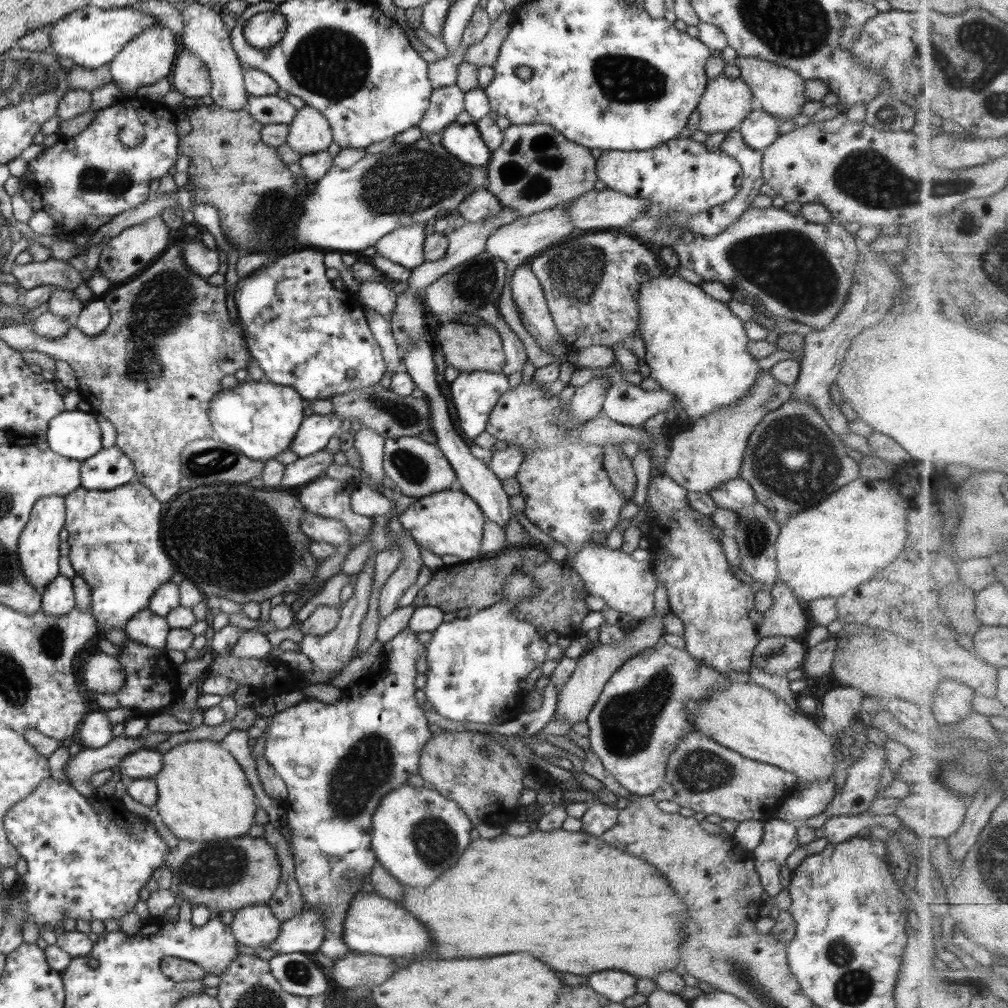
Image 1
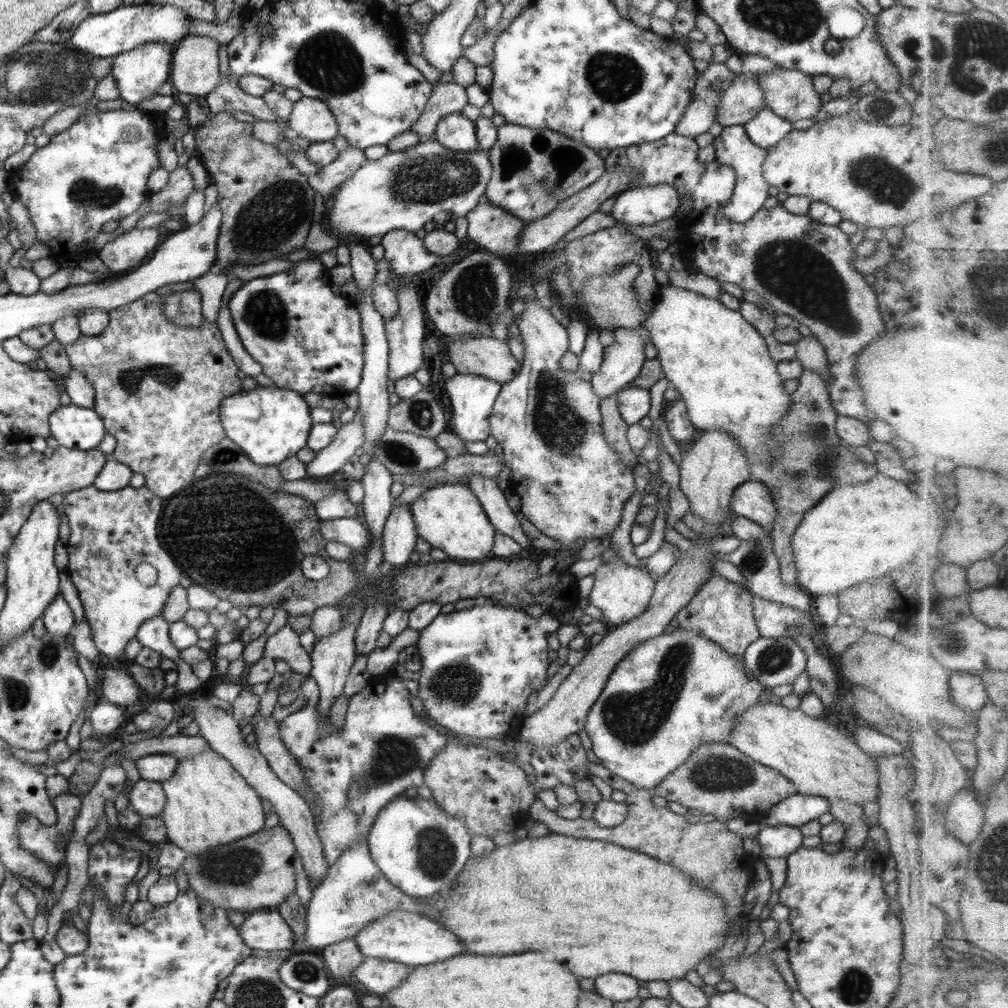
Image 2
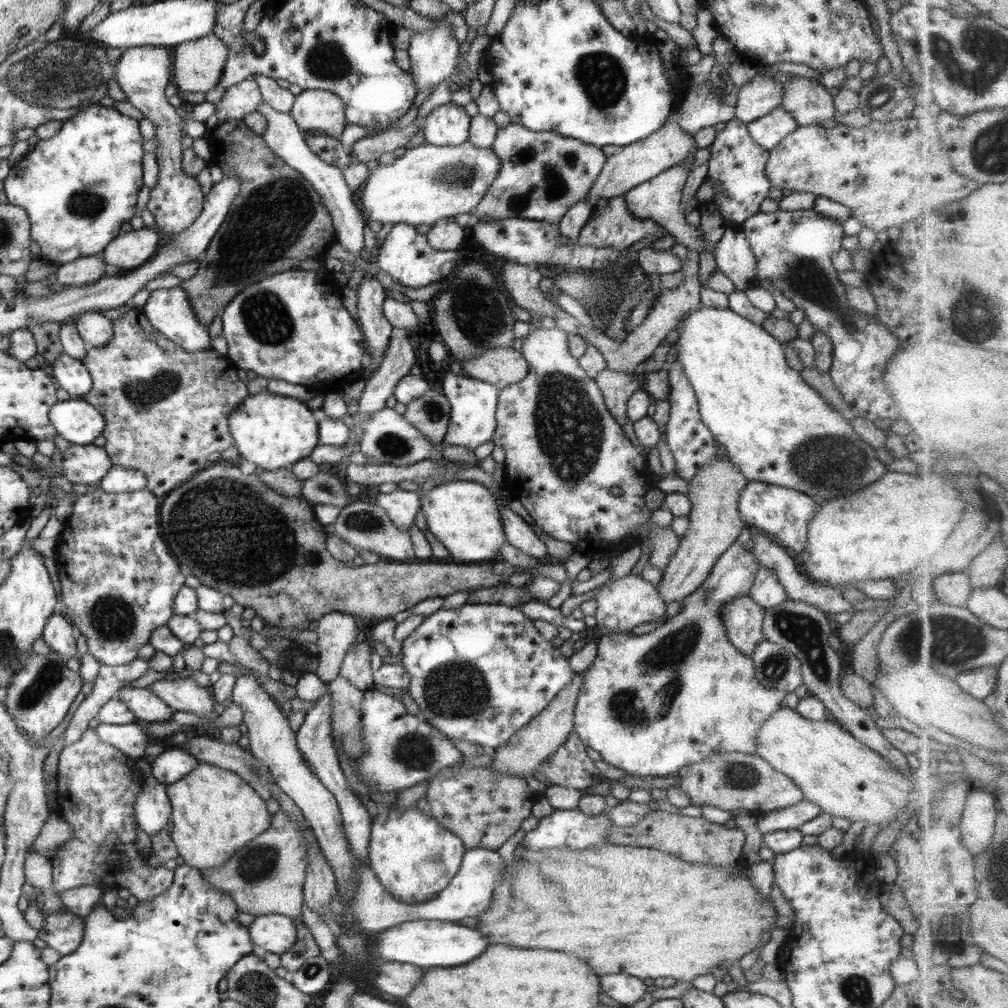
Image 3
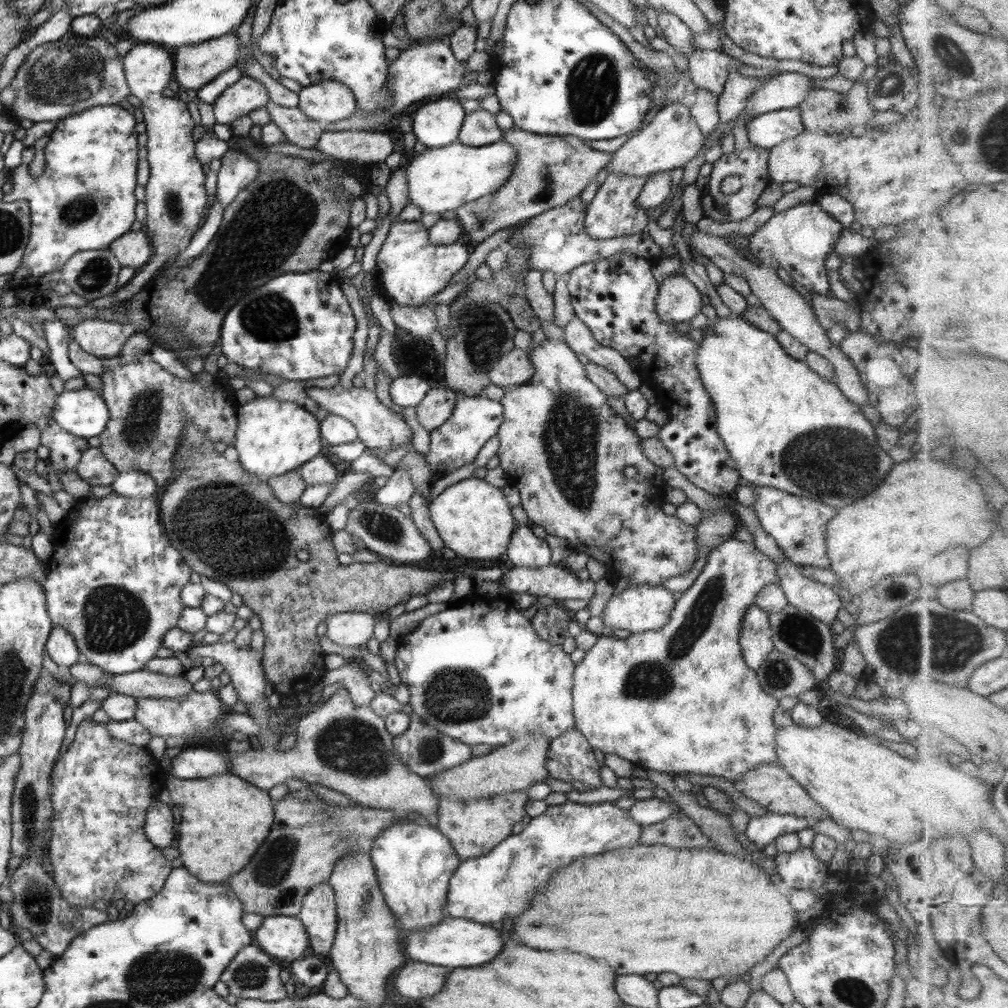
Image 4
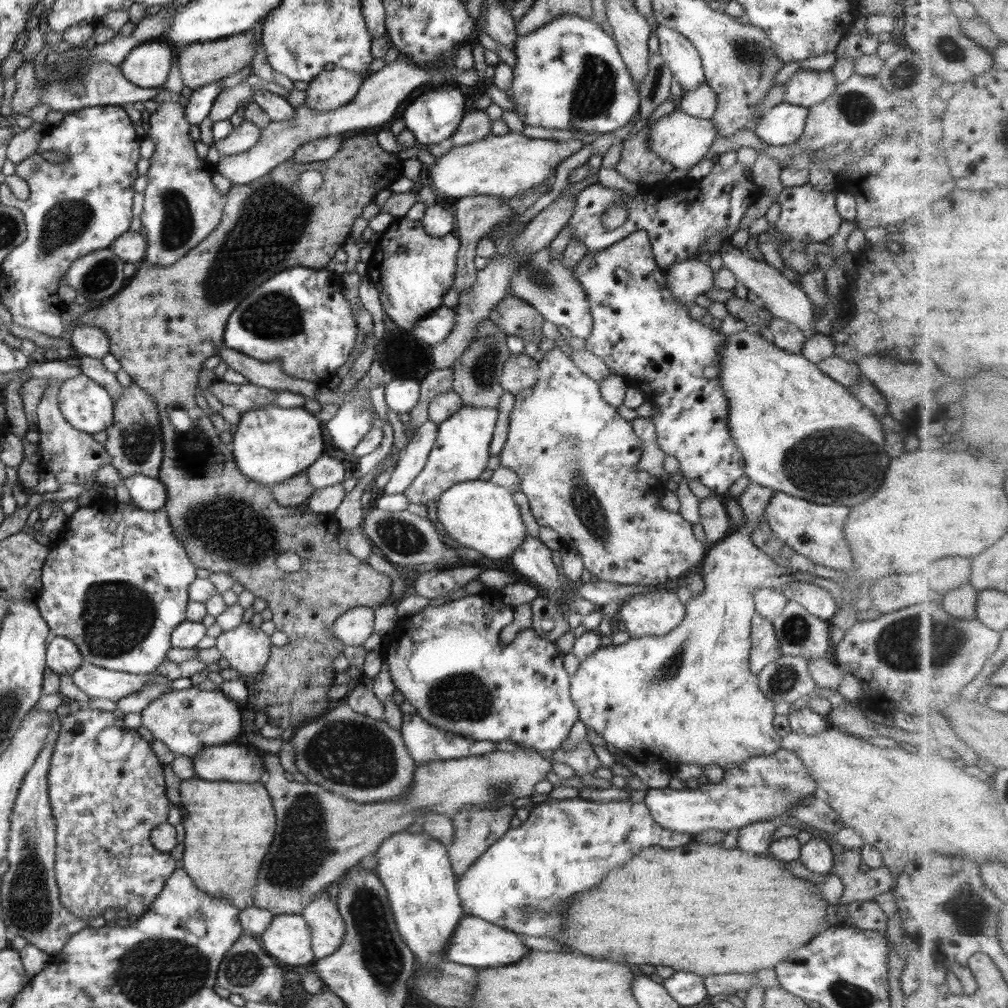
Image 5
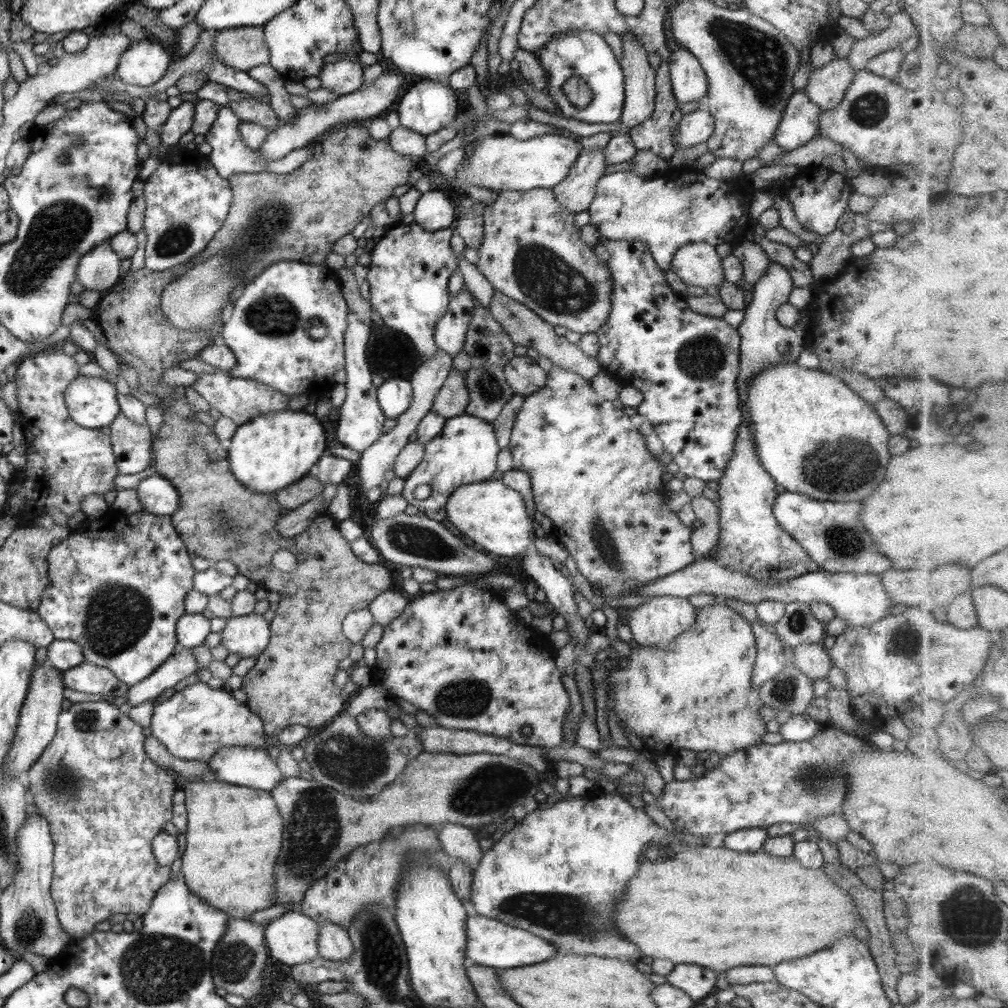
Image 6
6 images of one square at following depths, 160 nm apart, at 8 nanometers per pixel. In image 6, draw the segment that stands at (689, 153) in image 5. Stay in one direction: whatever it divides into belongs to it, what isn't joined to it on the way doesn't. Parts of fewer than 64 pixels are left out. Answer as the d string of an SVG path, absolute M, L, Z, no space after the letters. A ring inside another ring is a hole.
M706 107L684 114L677 129L671 128L672 140L678 149L706 143L714 133L714 118Z

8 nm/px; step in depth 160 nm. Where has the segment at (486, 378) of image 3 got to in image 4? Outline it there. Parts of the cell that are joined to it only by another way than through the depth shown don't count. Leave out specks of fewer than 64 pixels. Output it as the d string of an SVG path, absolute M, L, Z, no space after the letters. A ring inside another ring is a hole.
M514 347L510 352L503 354L494 368L488 371L488 378L494 385L502 388L523 385L534 375L534 367L528 352Z

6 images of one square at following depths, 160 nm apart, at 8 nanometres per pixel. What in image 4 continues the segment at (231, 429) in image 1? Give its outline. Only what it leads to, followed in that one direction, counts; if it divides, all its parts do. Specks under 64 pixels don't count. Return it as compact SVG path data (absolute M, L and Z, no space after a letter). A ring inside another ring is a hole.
M256 396L255 399L238 405L236 416L237 429L233 446L237 450L239 463L263 481L298 469L322 450L318 419L301 402Z

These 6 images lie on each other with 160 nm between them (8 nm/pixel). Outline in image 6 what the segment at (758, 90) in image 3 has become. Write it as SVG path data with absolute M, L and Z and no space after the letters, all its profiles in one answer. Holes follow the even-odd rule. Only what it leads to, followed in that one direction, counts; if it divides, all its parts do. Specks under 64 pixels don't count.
M835 58L810 73L808 84L803 88L804 94L822 111L832 111L844 101L846 90L858 71L848 59Z

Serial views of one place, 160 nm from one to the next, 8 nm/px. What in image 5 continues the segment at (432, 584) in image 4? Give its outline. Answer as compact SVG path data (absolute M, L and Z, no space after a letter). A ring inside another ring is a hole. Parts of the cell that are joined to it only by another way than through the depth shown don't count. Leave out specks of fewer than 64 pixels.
M351 133L346 135L346 140L342 142L342 147L338 149L338 152L334 154L333 158L326 161L326 182L320 190L316 190L314 194L306 194L300 190L298 186L298 180L300 180L300 174L306 172L306 170L316 170L318 172L318 166L322 166L322 162L312 163L296 163L291 159L282 162L279 166L276 166L269 174L258 178L258 180L243 184L233 185L225 196L225 204L223 205L223 215L220 219L220 225L216 227L216 230L208 236L208 239L202 240L194 249L190 250L186 256L179 258L174 264L170 266L154 266L145 260L140 262L137 271L126 281L125 286L120 289L116 295L111 296L108 300L105 300L100 306L96 306L77 318L72 323L72 326L95 326L101 328L104 332L107 332L108 338L110 339L110 354L113 354L121 364L121 367L126 370L128 375L132 377L132 382L136 383L146 394L151 396L153 402L155 402L156 408L158 409L158 418L161 428L163 453L162 462L159 468L159 479L166 485L167 488L167 501L163 508L168 515L170 524L172 525L174 536L182 543L182 546L186 549L188 556L191 561L196 565L196 569L206 569L212 573L226 573L234 580L234 582L241 584L244 590L248 590L254 594L255 598L262 598L267 608L271 610L273 616L272 621L276 625L275 630L284 632L288 637L288 644L282 646L272 646L270 649L270 659L264 665L261 675L258 678L258 682L245 682L249 695L247 696L247 706L254 710L255 713L264 712L268 716L267 724L272 726L278 726L282 728L288 727L288 725L301 726L306 725L316 719L320 719L322 715L328 712L328 704L331 699L328 698L328 689L334 684L336 670L334 669L334 659L343 654L343 644L336 638L333 629L333 622L338 619L344 612L351 610L358 606L366 606L370 609L375 609L378 605L384 605L384 602L388 600L390 594L392 594L392 580L390 577L385 576L380 572L376 572L368 562L364 562L359 558L356 558L353 554L350 554L347 550L340 549L338 543L339 534L342 532L338 521L333 513L320 514L318 512L312 512L310 508L306 506L299 507L285 507L280 506L278 502L274 500L273 494L270 491L270 485L263 485L258 482L251 481L246 478L240 472L238 466L236 466L233 452L230 445L225 444L219 437L219 431L210 421L210 417L204 412L200 406L196 403L196 387L199 381L199 374L203 369L202 363L205 362L210 356L214 356L224 346L223 334L226 328L227 320L232 314L232 311L238 306L239 302L242 302L246 295L254 292L256 288L266 282L268 278L272 278L276 272L282 272L286 268L291 266L305 266L309 269L326 269L328 262L333 260L335 252L343 248L346 240L350 236L352 231L352 225L354 221L361 216L362 210L372 200L379 197L382 194L387 194L389 186L394 182L397 177L403 175L402 165L403 162L399 160L399 156L394 153L387 152L376 142L374 135L363 135ZM291 550L298 553L301 558L301 568L298 573L284 573L280 571L280 568L276 566L275 560L278 554Z

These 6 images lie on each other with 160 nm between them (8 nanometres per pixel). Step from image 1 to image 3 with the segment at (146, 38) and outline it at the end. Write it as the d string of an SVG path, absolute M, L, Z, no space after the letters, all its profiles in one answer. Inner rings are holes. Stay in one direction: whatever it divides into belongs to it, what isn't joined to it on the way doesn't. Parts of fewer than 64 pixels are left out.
M137 46L125 49L122 56L115 64L115 80L126 94L126 102L136 107L144 119L154 123L158 141L158 181L151 188L149 199L145 208L154 215L156 226L154 230L170 237L180 235L186 229L194 225L196 218L200 216L205 201L205 194L196 177L186 176L182 170L182 138L186 137L185 128L182 128L182 118L178 110L168 102L165 95L166 87L170 82L170 70L172 70L172 58L166 47Z

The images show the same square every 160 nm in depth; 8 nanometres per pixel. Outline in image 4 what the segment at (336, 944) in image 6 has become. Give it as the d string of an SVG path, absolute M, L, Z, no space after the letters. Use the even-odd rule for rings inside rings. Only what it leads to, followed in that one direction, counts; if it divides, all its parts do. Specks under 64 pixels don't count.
M329 883L317 884L308 891L297 917L307 930L310 951L326 958L337 927L335 892Z

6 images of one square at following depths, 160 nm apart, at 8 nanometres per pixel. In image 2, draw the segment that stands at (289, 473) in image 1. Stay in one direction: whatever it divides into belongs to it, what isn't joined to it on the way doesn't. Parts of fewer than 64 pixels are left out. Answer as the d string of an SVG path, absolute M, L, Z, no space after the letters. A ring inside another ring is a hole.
M356 411L352 421L343 424L322 450L318 450L312 462L306 462L307 477L330 476L338 472L351 456L365 443L365 430L362 415Z

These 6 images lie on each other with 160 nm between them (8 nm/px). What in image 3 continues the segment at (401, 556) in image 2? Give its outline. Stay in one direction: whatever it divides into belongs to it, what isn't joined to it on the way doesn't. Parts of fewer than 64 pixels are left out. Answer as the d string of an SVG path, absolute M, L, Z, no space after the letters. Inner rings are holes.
M396 489L390 493L378 493L376 504L383 508L392 522L408 531L421 509L421 499L416 491Z

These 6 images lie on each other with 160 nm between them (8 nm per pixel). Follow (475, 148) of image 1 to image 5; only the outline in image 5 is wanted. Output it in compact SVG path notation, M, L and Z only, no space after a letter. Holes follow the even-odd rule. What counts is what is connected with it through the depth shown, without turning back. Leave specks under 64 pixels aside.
M444 83L430 92L418 96L414 102L408 104L402 114L402 121L407 130L414 134L418 144L440 144L443 140L450 139L450 136L458 130L465 113L466 98L462 92L457 89L457 86Z

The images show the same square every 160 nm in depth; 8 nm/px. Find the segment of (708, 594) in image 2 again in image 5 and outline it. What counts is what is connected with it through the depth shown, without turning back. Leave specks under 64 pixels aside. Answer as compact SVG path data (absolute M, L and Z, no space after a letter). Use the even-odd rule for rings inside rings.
M755 613L751 619L749 669L757 675L781 654L772 621Z

